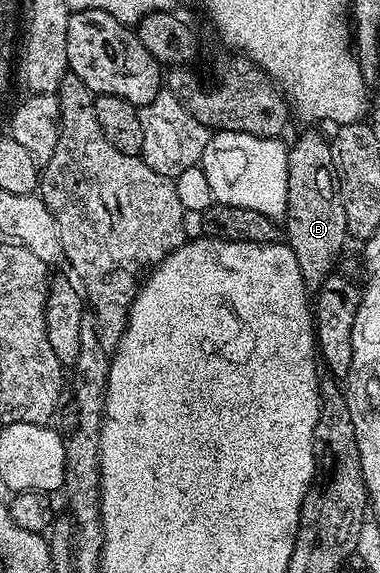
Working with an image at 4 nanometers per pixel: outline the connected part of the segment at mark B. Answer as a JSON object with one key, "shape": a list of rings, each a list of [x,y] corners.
{"shape":[[[307,129],[311,130],[299,135],[293,146],[291,144],[288,149],[288,202],[285,238],[287,245],[297,258],[303,282],[308,291],[317,292],[321,284],[334,271],[334,259],[349,235],[345,210],[343,205],[337,201],[330,141],[325,140],[315,131],[318,129]]]}

